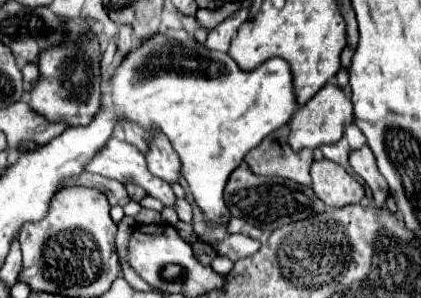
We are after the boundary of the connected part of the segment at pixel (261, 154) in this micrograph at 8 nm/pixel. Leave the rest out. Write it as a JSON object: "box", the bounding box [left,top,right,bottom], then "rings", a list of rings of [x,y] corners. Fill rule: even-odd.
{"box":[244,124,312,186],"rings":[[[290,124],[284,128],[268,134],[260,146],[248,152],[244,158],[246,164],[260,176],[280,176],[294,180],[302,186],[310,186],[310,164],[312,164],[312,150],[304,148],[300,152],[292,152],[288,146]]]}

